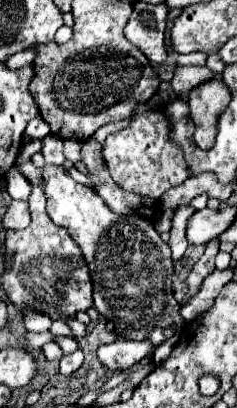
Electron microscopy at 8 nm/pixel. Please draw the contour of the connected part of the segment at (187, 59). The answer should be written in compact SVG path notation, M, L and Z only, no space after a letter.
M193 52L190 54L180 54L177 58L177 65L196 65L204 66L206 65L207 55L201 52Z

